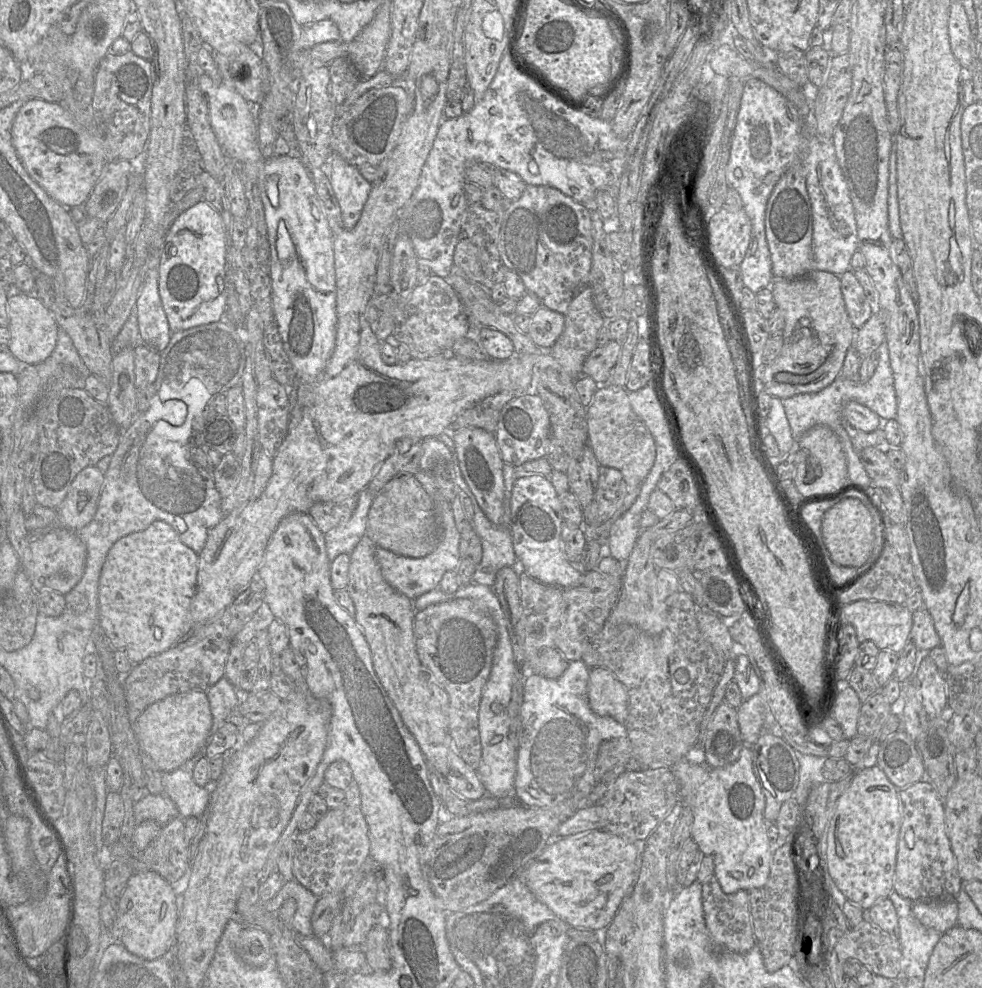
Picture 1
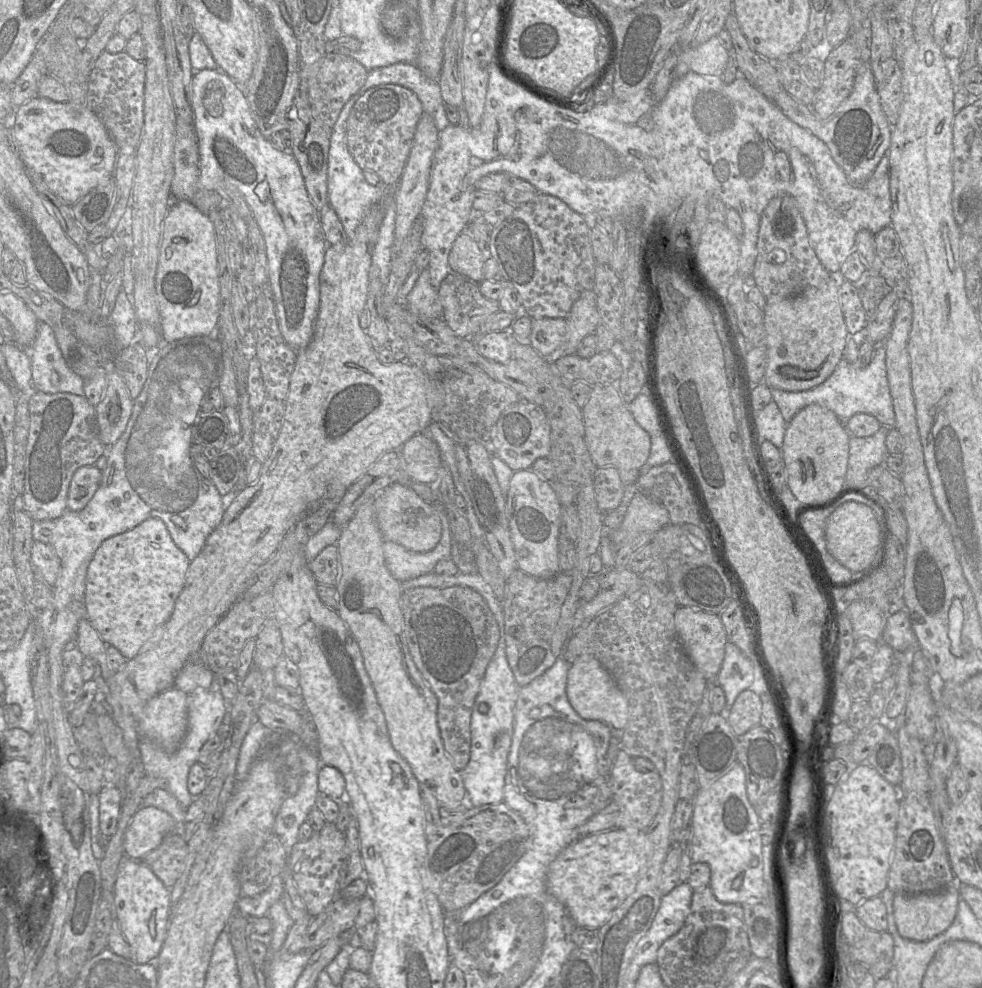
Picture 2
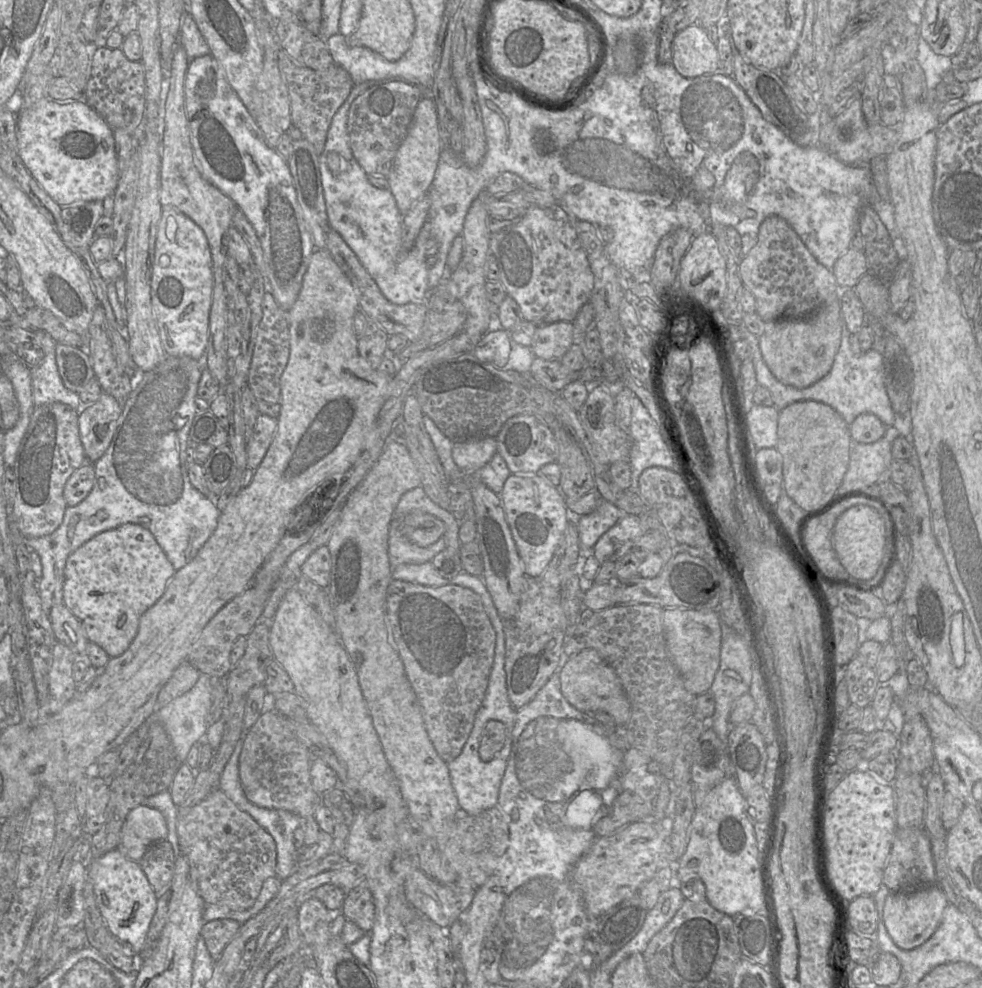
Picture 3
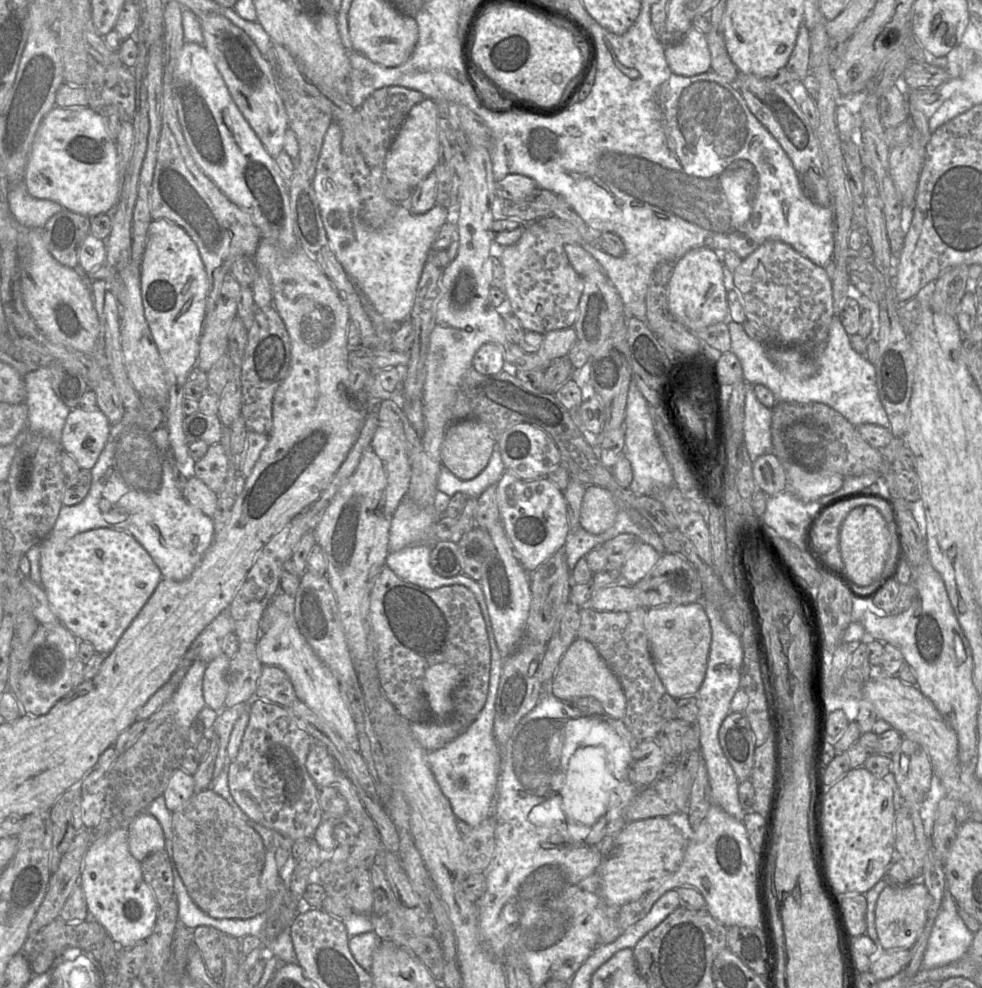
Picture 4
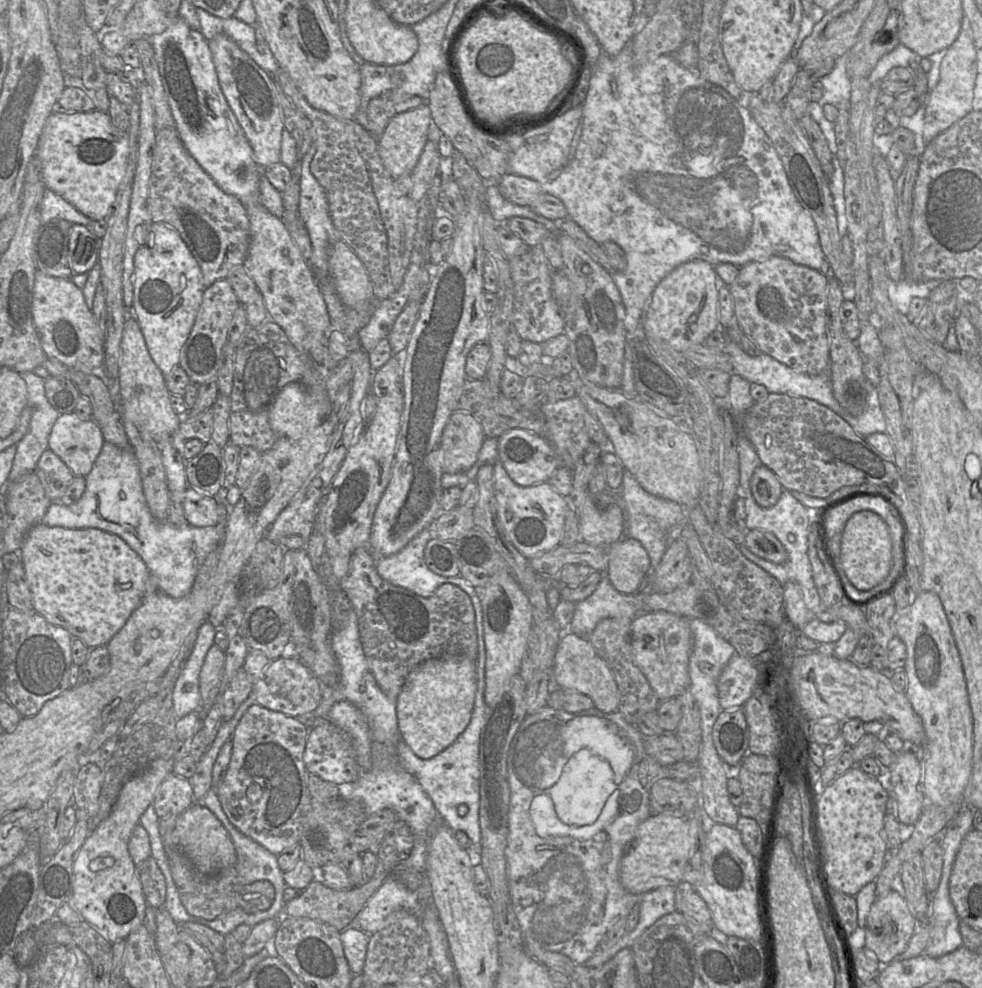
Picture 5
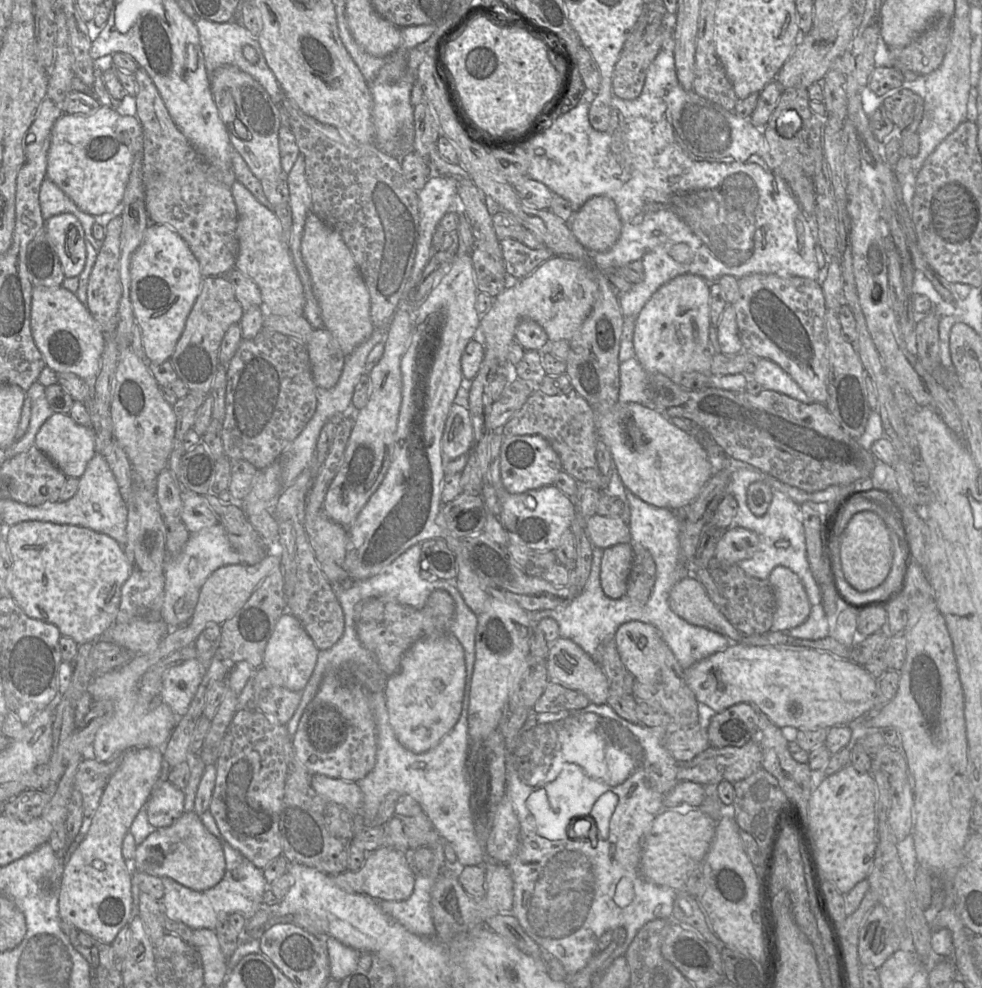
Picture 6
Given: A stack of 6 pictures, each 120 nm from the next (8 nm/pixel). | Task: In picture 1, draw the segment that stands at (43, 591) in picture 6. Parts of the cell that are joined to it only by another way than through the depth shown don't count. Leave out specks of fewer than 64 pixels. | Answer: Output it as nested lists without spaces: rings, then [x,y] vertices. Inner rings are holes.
[[[156,520],[152,522],[146,529],[142,531],[133,532],[121,537],[110,548],[99,577],[97,625],[107,636],[110,644],[114,649],[123,650],[125,652],[132,665],[138,664],[148,657],[169,649],[181,639],[189,635],[192,631],[192,621],[190,619],[189,609],[197,589],[198,557],[198,554],[196,554],[191,548],[187,547],[179,539],[175,530],[168,523],[162,520]]]

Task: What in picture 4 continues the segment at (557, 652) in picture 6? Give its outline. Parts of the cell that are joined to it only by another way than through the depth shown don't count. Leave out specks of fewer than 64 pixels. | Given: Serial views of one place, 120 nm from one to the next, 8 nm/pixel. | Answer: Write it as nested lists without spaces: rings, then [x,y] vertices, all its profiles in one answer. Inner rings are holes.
[[[576,638],[566,650],[552,678],[550,691],[564,702],[572,702],[580,697],[593,697],[601,703],[606,716],[622,720],[625,715],[626,699],[618,678],[595,646],[585,639]]]

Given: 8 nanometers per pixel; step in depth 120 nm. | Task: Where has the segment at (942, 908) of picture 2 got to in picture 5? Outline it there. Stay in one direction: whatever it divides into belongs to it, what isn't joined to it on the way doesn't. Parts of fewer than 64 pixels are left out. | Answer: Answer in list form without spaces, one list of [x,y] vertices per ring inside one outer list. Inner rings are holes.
[[[892,890],[884,898],[876,899],[871,907],[865,925],[864,948],[874,952],[881,964],[889,964],[905,951],[917,924],[918,921],[912,915],[904,895]]]

